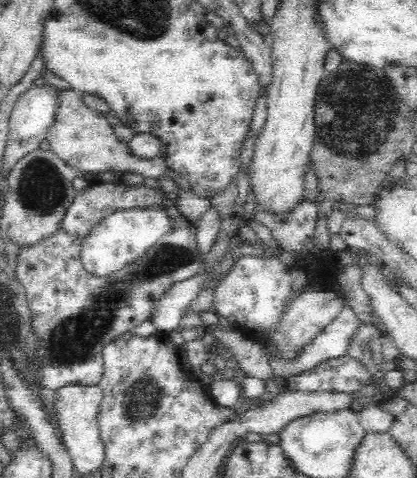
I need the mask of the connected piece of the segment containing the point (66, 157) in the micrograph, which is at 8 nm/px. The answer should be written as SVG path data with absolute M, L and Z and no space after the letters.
M71 89L60 91L60 105L55 122L50 129L49 140L51 150L56 155L59 155L60 159L63 159L70 167L86 172L87 176L90 177L95 178L102 171L119 171L119 177L128 173L128 171L134 171L134 173L138 173L138 175L142 175L144 178L150 177L150 179L157 180L159 177L164 176L166 180L170 180L165 176L170 175L170 168L164 161L163 156L156 155L156 157L146 159L145 157L134 155L129 150L128 144L118 139L116 133L114 133L114 127L110 127L110 123L106 121L104 115L88 108L81 99L81 94Z

